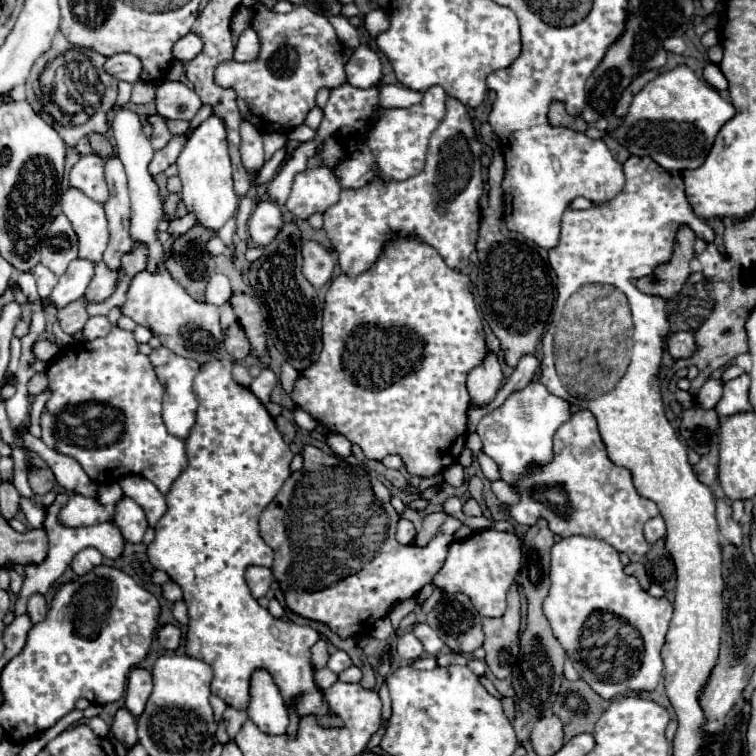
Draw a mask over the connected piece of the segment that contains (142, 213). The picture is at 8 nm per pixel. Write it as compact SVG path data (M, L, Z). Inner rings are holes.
M120 107L114 113L112 119L112 131L116 139L116 153L122 159L128 175L128 189L130 189L130 239L136 245L144 245L148 249L148 261L146 261L146 271L148 273L158 273L160 267L166 263L166 251L158 239L158 223L164 219L164 209L162 209L162 199L160 199L160 189L154 177L148 171L148 163L152 161L154 149L150 145L150 139L142 131L142 119L126 109Z

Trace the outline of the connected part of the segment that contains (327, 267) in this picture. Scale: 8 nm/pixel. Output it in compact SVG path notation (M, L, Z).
M306 241L302 245L302 257L304 257L302 273L314 285L314 289L326 285L334 271L332 255L318 241Z

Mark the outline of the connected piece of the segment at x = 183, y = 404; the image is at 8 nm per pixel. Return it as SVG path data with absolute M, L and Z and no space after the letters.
M158 347L152 349L150 353L150 363L156 371L158 381L164 385L164 399L162 399L162 419L164 425L168 429L170 435L178 437L178 439L186 439L190 435L192 425L196 423L196 409L198 409L198 401L194 397L192 391L192 379L196 375L196 371L200 369L200 363L196 363L194 359L184 359L172 351L168 351L166 347Z

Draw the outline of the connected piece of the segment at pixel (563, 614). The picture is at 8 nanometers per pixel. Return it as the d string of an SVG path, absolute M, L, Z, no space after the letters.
M566 537L552 547L550 591L544 599L544 613L560 645L566 649L580 677L604 699L614 699L628 691L652 691L664 671L660 649L672 619L672 603L662 597L654 599L636 581L624 573L618 551L600 539Z

